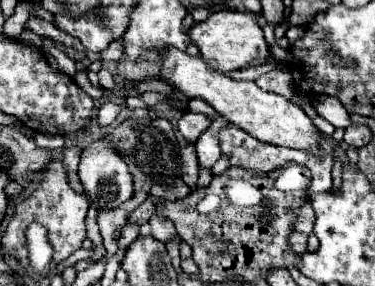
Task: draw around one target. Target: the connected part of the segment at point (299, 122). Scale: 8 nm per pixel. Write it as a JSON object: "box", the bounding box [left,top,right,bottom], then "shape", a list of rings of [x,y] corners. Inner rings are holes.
{"box":[148,49,322,159],"shape":[[[170,49],[164,53],[148,53],[150,61],[160,61],[162,71],[160,79],[172,83],[174,89],[182,91],[188,97],[202,97],[208,101],[220,115],[224,115],[230,123],[238,125],[242,131],[246,131],[250,137],[266,143],[266,145],[276,145],[276,147],[290,147],[290,149],[300,149],[308,151],[314,157],[320,159],[320,149],[322,149],[322,133],[316,129],[312,119],[290,99],[262,91],[254,81],[234,81],[228,75],[210,69],[206,61],[198,57],[190,57],[184,51]]]}

